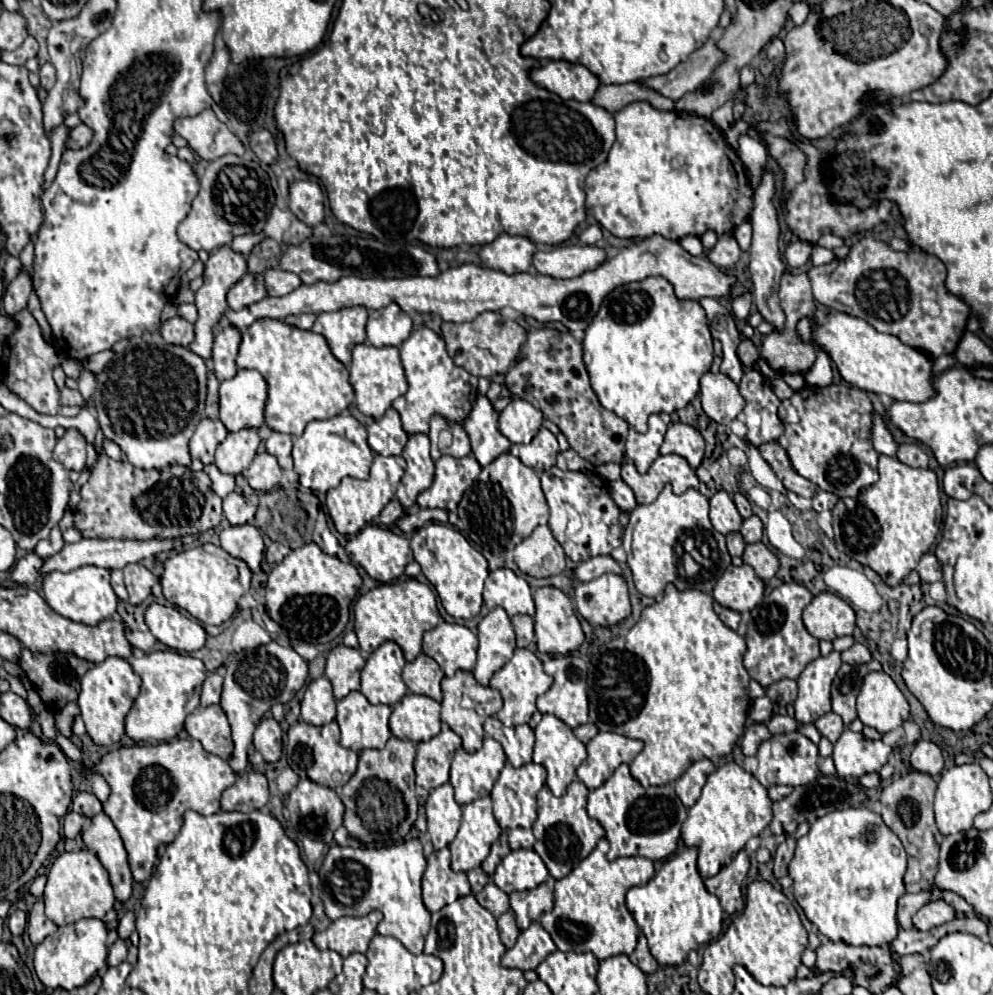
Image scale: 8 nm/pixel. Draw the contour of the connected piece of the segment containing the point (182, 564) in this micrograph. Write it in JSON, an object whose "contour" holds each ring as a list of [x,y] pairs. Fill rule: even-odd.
{"contour":[[[211,543],[169,557],[165,561],[165,571],[161,577],[165,599],[175,607],[185,609],[205,625],[221,625],[231,619],[237,609],[237,601],[249,591],[249,585],[251,569],[247,563]]]}

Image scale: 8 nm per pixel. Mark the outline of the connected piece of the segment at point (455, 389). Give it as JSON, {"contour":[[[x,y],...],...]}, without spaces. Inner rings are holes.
{"contour":[[[427,327],[415,329],[409,339],[403,341],[403,345],[399,347],[399,355],[409,389],[403,399],[393,401],[393,409],[397,409],[403,429],[409,435],[429,433],[429,421],[433,415],[441,415],[451,423],[461,423],[469,415],[477,399],[477,379],[465,369],[459,369],[451,361],[451,357],[447,357],[447,351],[443,349],[443,339],[437,333]]]}

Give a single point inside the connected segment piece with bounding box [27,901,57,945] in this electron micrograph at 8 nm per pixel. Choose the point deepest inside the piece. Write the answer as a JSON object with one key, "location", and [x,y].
{"location":[38,926]}

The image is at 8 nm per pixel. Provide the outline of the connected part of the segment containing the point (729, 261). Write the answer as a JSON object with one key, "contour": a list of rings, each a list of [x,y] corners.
{"contour":[[[723,233],[717,239],[717,243],[713,245],[713,249],[707,251],[707,259],[713,265],[717,265],[719,269],[733,267],[737,263],[739,255],[741,255],[741,249],[739,249],[739,245],[737,245],[737,241],[735,241],[735,237],[731,233]]]}

